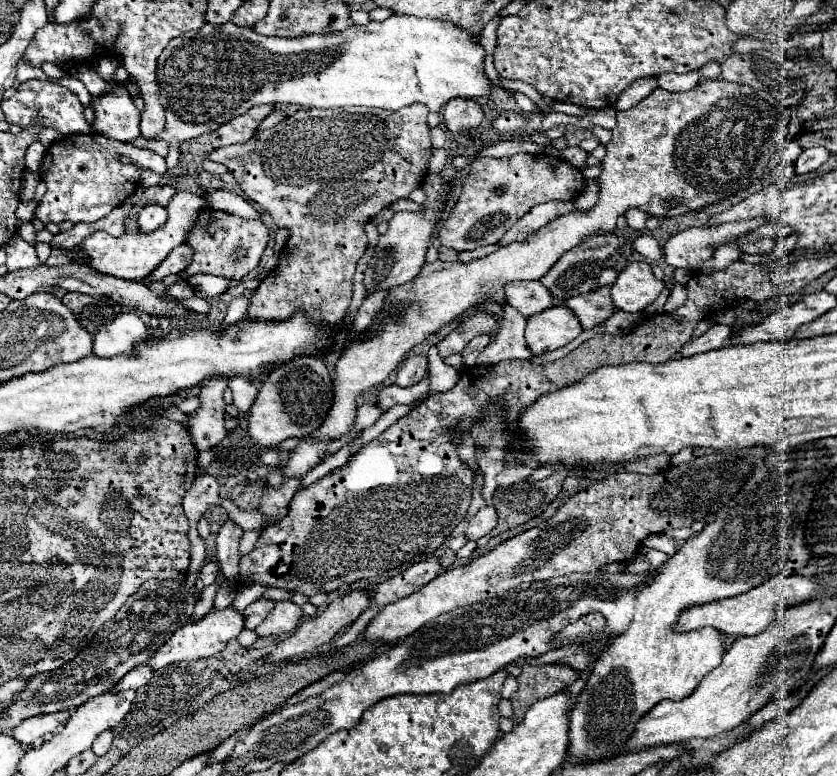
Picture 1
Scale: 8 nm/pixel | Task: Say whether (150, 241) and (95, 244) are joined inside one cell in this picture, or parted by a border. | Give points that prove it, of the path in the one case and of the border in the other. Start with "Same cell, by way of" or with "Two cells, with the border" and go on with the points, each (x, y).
Same cell, by way of (132, 259)

